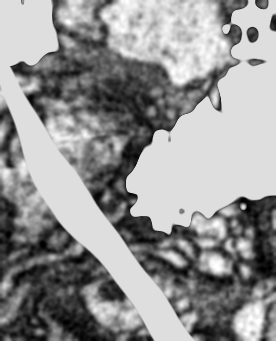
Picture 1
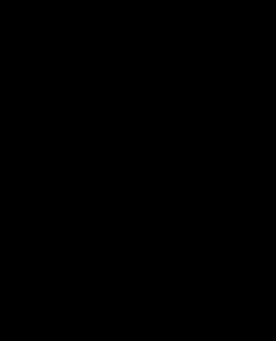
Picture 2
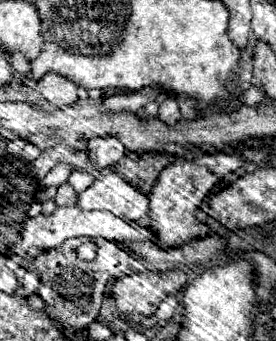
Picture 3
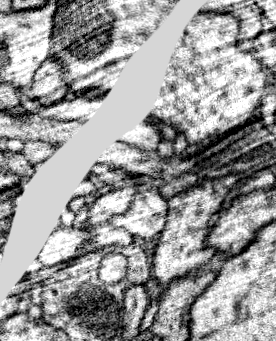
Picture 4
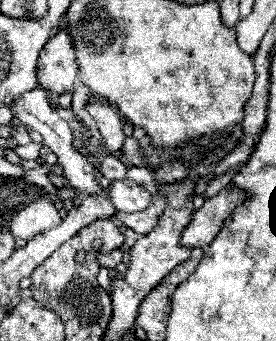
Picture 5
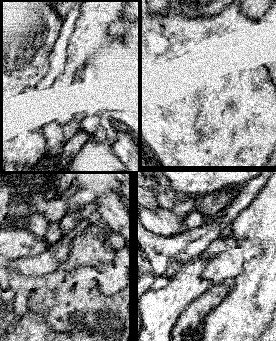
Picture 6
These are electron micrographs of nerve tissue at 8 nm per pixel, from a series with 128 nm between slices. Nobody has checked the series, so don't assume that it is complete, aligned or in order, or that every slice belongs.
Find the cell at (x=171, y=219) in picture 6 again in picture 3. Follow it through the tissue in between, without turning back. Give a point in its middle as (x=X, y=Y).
(x=111, y=193)

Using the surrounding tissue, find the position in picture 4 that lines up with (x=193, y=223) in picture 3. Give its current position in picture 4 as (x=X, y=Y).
(x=217, y=235)

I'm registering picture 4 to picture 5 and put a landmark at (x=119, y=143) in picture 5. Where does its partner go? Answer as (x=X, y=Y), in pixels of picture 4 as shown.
(x=145, y=160)

